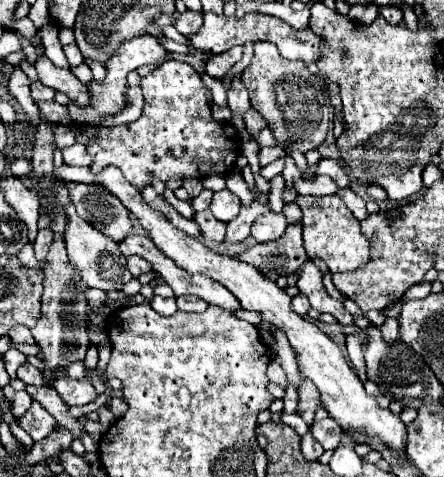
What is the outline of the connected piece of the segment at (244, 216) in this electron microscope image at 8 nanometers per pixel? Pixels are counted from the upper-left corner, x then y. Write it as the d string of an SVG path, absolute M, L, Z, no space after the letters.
M254 200L252 202L252 206L242 206L240 208L240 214L236 216L236 220L232 220L232 222L228 222L228 232L226 232L226 244L236 244L236 242L242 242L244 238L248 238L250 236L250 224L254 224L254 220L260 216L260 214L264 214L264 212L268 212L270 208L268 208L268 204L262 204L262 202L258 202L258 200Z

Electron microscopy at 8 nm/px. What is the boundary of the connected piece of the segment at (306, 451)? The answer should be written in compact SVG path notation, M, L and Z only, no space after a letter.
M308 432L304 438L302 438L302 454L306 460L318 460L322 454L324 454L324 448L312 438L312 434Z

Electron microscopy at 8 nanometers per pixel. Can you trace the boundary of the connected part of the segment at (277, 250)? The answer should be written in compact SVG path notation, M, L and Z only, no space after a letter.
M290 224L282 238L256 244L248 248L244 254L240 254L238 260L256 266L270 280L276 280L282 274L294 274L296 268L300 268L300 264L308 260L302 246L302 224Z

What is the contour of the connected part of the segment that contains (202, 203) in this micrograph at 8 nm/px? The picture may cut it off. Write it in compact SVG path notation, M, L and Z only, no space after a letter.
M202 190L196 198L192 198L192 208L194 208L194 212L200 212L200 210L206 210L208 206L210 206L210 202L212 202L212 190Z

